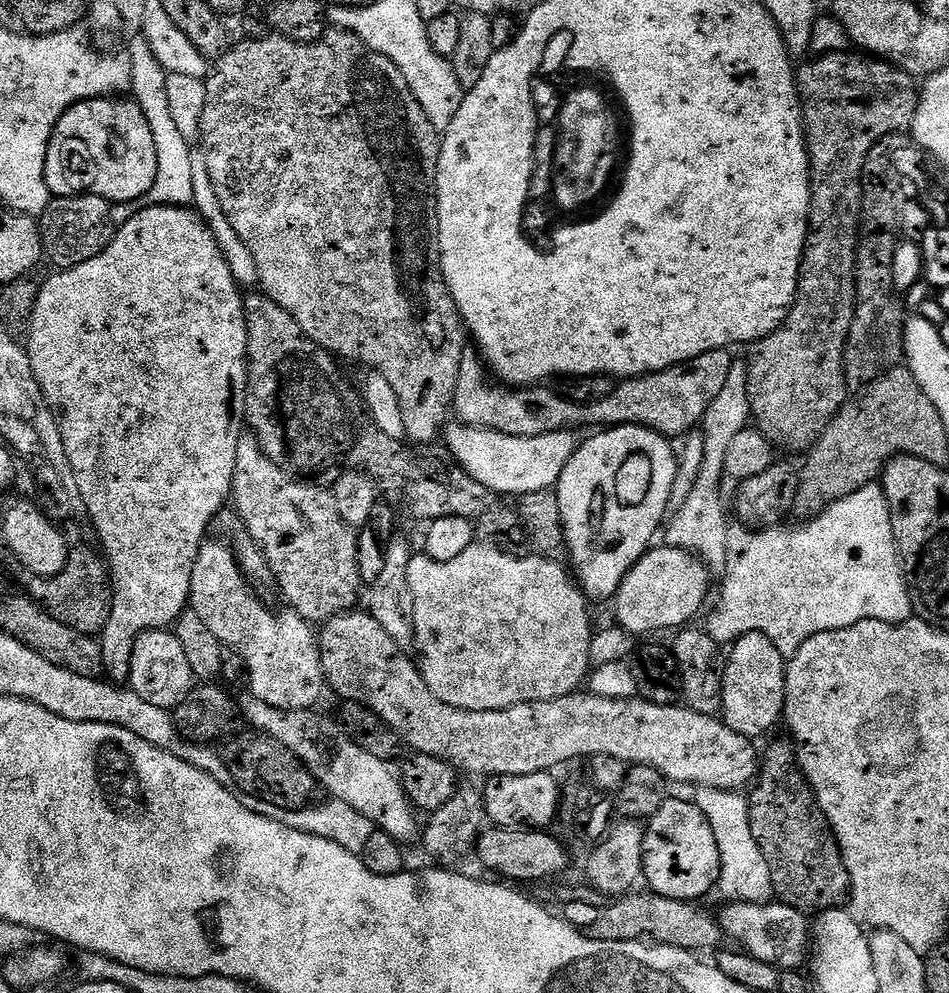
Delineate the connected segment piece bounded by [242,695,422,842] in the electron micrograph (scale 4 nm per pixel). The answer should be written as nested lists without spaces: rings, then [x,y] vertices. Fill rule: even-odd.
[[[249,695],[243,701],[243,717],[257,732],[274,737],[286,750],[290,750],[312,771],[317,785],[328,791],[329,797],[342,800],[348,806],[354,806],[360,814],[370,818],[379,831],[399,842],[407,842],[421,835],[421,825],[416,825],[417,809],[404,789],[401,773],[393,761],[383,761],[359,745],[355,737],[349,735],[339,719],[331,720],[323,716],[320,710],[291,712],[266,706],[258,697]]]

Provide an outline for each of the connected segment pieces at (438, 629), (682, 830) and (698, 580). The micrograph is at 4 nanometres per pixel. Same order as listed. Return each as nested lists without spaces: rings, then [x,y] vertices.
[[[479,542],[472,543],[462,554],[458,554],[458,558],[450,558],[450,562],[438,562],[426,554],[413,555],[409,562],[409,584],[415,599],[415,641],[418,646],[420,644],[420,652],[424,655],[424,664],[422,660],[424,681],[430,686],[432,693],[442,702],[455,708],[474,710],[475,712],[506,710],[510,706],[518,706],[526,702],[542,702],[543,700],[569,696],[571,692],[577,691],[583,685],[580,684],[583,680],[585,683],[590,672],[588,659],[590,658],[590,642],[594,635],[592,620],[588,617],[589,597],[584,594],[580,584],[570,575],[569,569],[563,568],[565,566],[563,563],[546,560],[539,554],[528,555],[503,552],[494,546]]]
[[[669,798],[647,821],[644,833],[644,875],[648,880],[647,887],[666,898],[675,900],[687,900],[689,902],[699,901],[699,896],[704,896],[708,891],[717,887],[720,878],[720,855],[718,854],[718,842],[714,838],[714,830],[710,826],[708,816],[701,810],[699,804],[688,800],[676,800]]]
[[[653,547],[641,557],[640,561],[627,572],[614,595],[615,623],[636,638],[639,638],[643,632],[664,632],[667,628],[680,630],[691,625],[695,621],[692,619],[699,614],[700,607],[703,606],[704,599],[708,596],[708,575],[710,575],[708,565],[699,556],[684,548],[659,547]]]

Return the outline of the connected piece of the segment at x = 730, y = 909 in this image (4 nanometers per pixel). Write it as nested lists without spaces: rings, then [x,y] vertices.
[[[731,901],[725,903],[718,914],[725,935],[734,938],[745,951],[760,961],[770,962],[785,971],[801,969],[809,959],[812,946],[812,926],[809,917],[797,908],[779,902],[742,903]]]

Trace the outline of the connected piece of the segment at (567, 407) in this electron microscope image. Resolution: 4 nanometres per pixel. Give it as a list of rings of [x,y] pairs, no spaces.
[[[719,348],[710,350],[701,356],[695,356],[692,360],[682,362],[673,368],[667,368],[661,372],[652,372],[649,376],[633,376],[619,381],[610,394],[610,398],[602,398],[593,404],[576,404],[569,400],[567,395],[551,392],[548,386],[520,386],[513,390],[508,386],[496,386],[500,388],[488,388],[488,380],[484,377],[486,365],[479,355],[465,355],[460,373],[458,374],[458,386],[456,387],[456,403],[454,412],[463,423],[471,428],[489,428],[502,434],[511,436],[541,436],[551,432],[563,432],[575,429],[575,424],[600,424],[596,426],[619,426],[621,424],[637,424],[643,428],[653,428],[656,432],[669,438],[684,436],[692,427],[699,425],[704,419],[706,410],[722,386],[726,386],[726,378],[730,375],[730,366],[734,356],[729,349]]]

